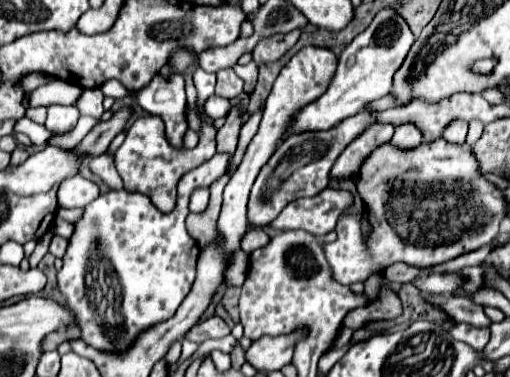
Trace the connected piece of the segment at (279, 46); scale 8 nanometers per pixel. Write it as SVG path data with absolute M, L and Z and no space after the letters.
M293 29L289 33L275 33L271 37L265 37L257 43L257 47L253 49L253 59L257 61L257 65L261 63L271 63L281 59L299 39L301 31Z

